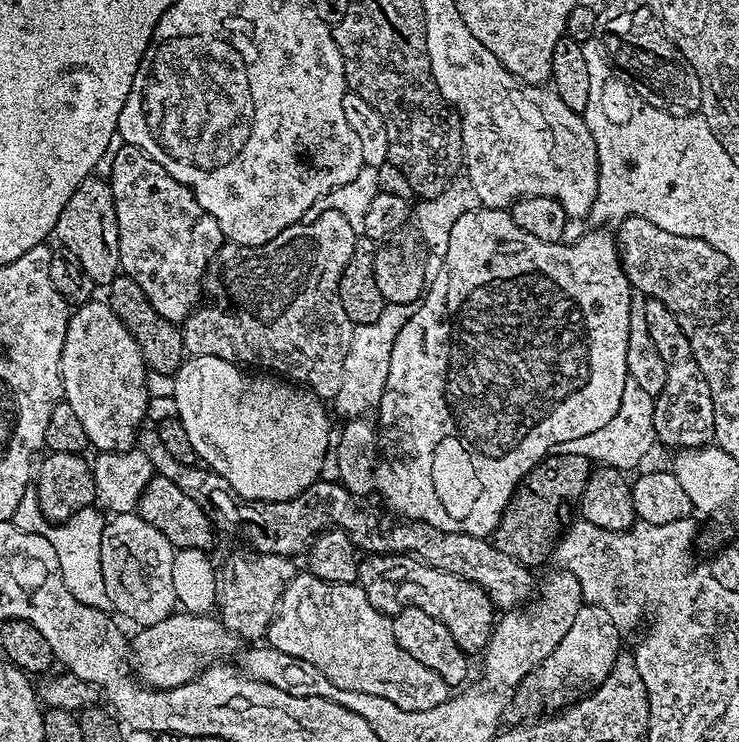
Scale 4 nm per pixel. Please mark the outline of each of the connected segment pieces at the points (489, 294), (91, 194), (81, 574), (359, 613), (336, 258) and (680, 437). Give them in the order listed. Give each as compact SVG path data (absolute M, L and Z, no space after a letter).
M481 206L462 214L454 222L453 229L450 230L450 244L439 261L440 269L437 270L436 277L434 275L431 277L422 299L415 305L412 316L406 322L406 326L402 326L398 338L390 350L390 374L386 374L386 390L382 394L378 409L378 417L380 416L380 420L378 419L379 447L382 449L382 459L377 463L375 469L375 491L378 494L380 492L385 506L390 511L396 512L392 514L406 520L430 522L430 526L438 526L438 530L470 534L471 536L483 536L485 538L491 537L492 531L498 526L498 522L502 518L502 514L506 510L514 490L520 484L520 480L538 461L543 460L557 446L566 446L571 440L585 438L586 434L591 434L594 430L601 429L606 422L610 421L610 418L613 418L614 414L617 414L619 404L622 402L622 394L627 389L630 379L628 375L628 357L630 355L628 335L632 332L632 296L634 297L634 289L626 278L624 267L620 265L620 249L616 247L616 237L611 231L590 233L588 244L568 243L551 244L550 242L538 242L538 238L534 238L534 234L526 234L526 230L522 230L513 222L511 211L503 208L485 208Z
M93 174L85 178L78 186L78 190L74 190L74 194L70 194L70 202L66 202L66 206L62 206L62 214L58 214L58 222L56 223L55 239L60 239L63 251L74 254L74 258L78 258L78 262L82 262L82 270L86 270L86 274L90 274L93 285L106 286L111 280L121 275L120 251L118 250L118 214L114 210L114 194L112 193L111 183L107 179L104 180L100 174Z
M93 506L78 510L70 519L53 523L43 529L44 536L54 546L54 554L58 554L58 566L62 570L62 578L66 582L66 590L78 598L86 606L107 609L109 607L106 594L106 582L102 578L102 530L105 521L99 507Z
M307 570L301 571L284 585L266 644L310 662L342 690L378 694L378 698L386 698L394 706L402 706L402 710L430 710L446 702L450 695L448 684L430 666L422 666L418 658L410 658L394 642L391 619L370 604L358 583L331 584Z
M324 208L317 211L312 220L283 228L278 238L270 238L270 242L257 248L231 242L221 244L204 273L202 288L206 302L197 306L182 322L185 353L222 358L241 366L261 364L264 367L261 369L307 386L321 400L331 401L338 394L338 386L342 386L342 370L354 327L350 318L346 318L346 310L342 310L338 286L346 262L350 262L350 254L354 254L357 235L338 210Z
M648 298L644 303L644 328L648 331L651 351L662 358L666 370L666 386L662 394L655 396L653 406L653 430L655 439L661 444L680 444L681 449L703 448L711 445L716 438L714 426L714 398L710 398L710 386L698 370L694 350L690 350L690 338L682 334L678 318L662 306L662 302Z

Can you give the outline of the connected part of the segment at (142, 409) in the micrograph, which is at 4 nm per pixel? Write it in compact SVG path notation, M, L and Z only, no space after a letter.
M89 302L79 305L69 315L66 340L62 342L62 358L60 359L60 373L62 374L62 386L64 387L63 399L74 409L75 416L82 421L82 427L86 429L86 438L89 445L96 452L126 452L135 445L137 431L145 423L144 415L148 412L148 379L150 379L150 373L144 366L144 359L138 350L138 342L134 342L130 330L126 330L126 326L118 318L118 314L114 314L114 310L110 310L108 303L96 303Z

